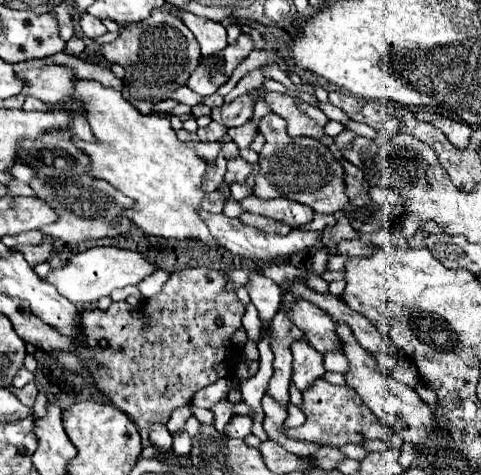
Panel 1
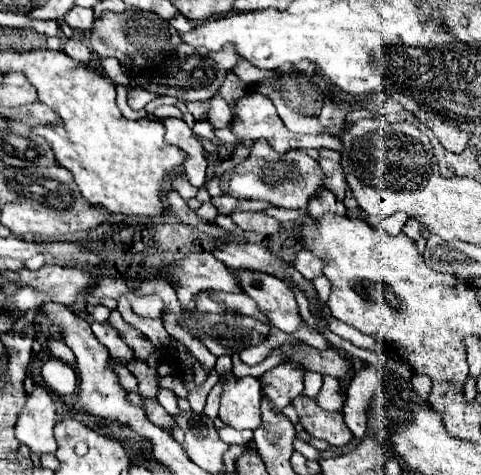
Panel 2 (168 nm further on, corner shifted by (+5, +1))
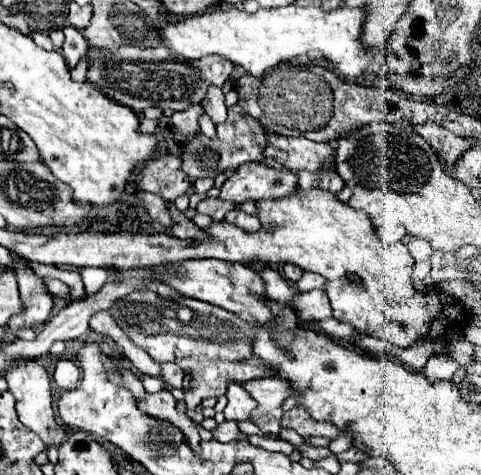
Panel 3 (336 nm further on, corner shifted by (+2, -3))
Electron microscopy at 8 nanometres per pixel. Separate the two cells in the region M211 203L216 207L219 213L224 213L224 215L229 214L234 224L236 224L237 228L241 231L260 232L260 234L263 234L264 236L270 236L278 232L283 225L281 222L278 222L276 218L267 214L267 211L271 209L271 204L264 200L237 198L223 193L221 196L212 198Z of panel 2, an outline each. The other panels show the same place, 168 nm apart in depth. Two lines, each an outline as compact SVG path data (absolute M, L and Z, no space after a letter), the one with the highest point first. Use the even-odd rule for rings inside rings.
M225 193L216 198L212 198L211 203L216 207L219 213L224 213L224 215L230 215L233 214L233 212L239 211L267 212L271 209L270 202L237 198Z
M239 211L230 214L234 224L241 231L260 232L264 236L274 235L283 225L267 212Z

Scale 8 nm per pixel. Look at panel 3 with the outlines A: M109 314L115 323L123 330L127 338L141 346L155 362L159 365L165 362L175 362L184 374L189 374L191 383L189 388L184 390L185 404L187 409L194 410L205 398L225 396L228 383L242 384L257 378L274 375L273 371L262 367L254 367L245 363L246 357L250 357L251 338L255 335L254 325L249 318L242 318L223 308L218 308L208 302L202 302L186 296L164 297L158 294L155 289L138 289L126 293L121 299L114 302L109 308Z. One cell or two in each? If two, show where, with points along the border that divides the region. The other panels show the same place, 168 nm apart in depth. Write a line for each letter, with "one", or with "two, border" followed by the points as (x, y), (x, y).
A: one

